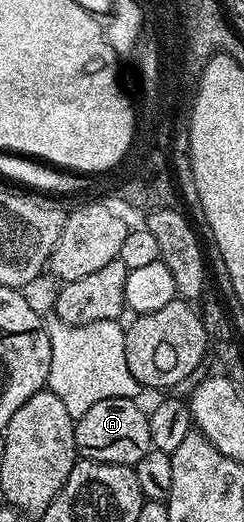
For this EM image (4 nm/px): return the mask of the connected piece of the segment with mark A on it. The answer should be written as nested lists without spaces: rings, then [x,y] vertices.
[[[129,396],[121,398],[105,398],[101,402],[93,402],[85,414],[75,420],[75,446],[78,455],[84,460],[96,460],[98,464],[125,464],[133,466],[145,458],[147,452],[152,451],[151,422],[146,411],[135,405],[136,401]]]

